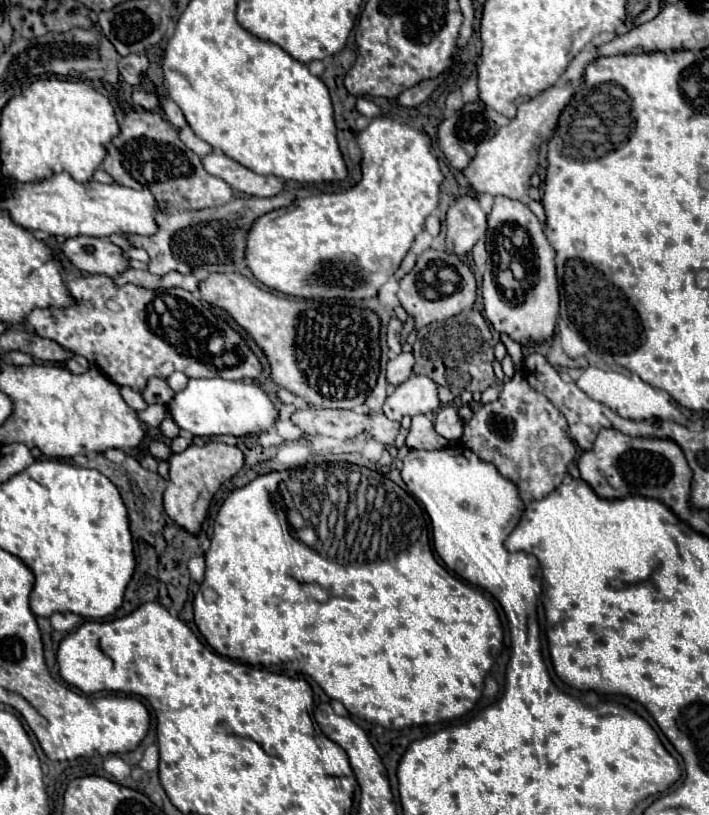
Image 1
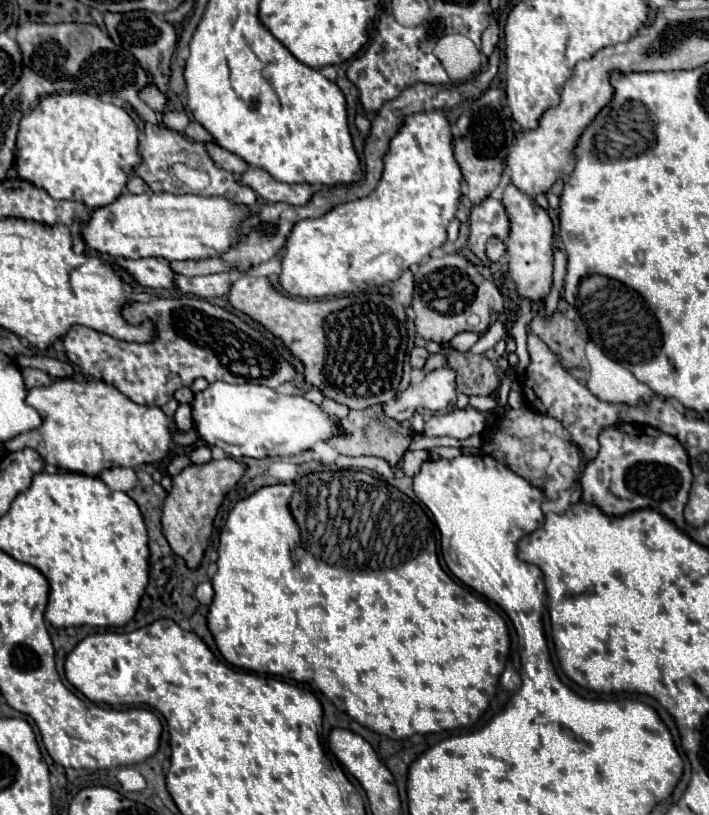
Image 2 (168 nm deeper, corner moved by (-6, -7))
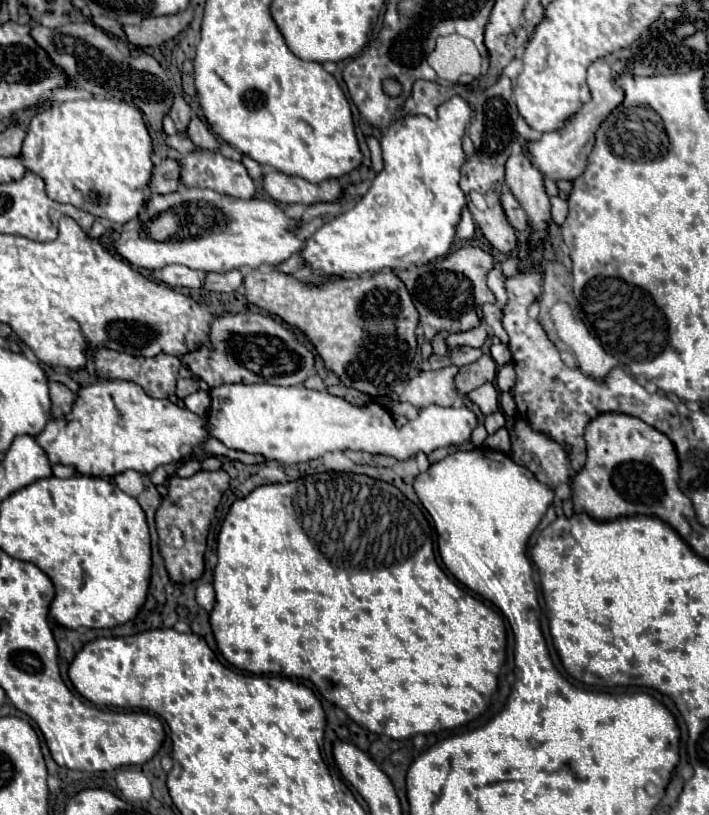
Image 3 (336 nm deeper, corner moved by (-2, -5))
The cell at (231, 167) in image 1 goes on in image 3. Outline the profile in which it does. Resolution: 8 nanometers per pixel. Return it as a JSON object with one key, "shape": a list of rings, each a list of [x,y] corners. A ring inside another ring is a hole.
{"shape":[[[270,170],[262,176],[264,192],[280,204],[314,204],[314,202],[334,202],[342,194],[338,182],[326,180],[320,184],[310,184],[304,178],[288,176]]]}

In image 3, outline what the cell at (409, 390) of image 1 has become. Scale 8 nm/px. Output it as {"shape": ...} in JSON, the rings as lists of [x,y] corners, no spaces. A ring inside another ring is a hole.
{"shape":[[[450,364],[442,370],[426,370],[414,376],[400,396],[394,396],[398,402],[410,402],[416,408],[428,408],[430,404],[436,406],[452,406],[458,398],[458,390],[454,386],[454,376],[458,366]]]}

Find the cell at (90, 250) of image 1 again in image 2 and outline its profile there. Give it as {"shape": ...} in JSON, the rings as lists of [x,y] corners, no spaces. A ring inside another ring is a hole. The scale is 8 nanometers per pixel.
{"shape":[[[144,258],[144,260],[118,260],[124,270],[128,270],[138,284],[146,288],[172,288],[176,272],[166,260]]]}

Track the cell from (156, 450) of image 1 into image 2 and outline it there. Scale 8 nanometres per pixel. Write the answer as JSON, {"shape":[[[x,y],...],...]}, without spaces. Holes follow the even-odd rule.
{"shape":[[[176,456],[172,462],[170,462],[170,466],[168,466],[168,474],[170,476],[174,476],[174,474],[180,474],[186,466],[190,466],[192,464],[192,460],[188,458],[188,456]]]}

